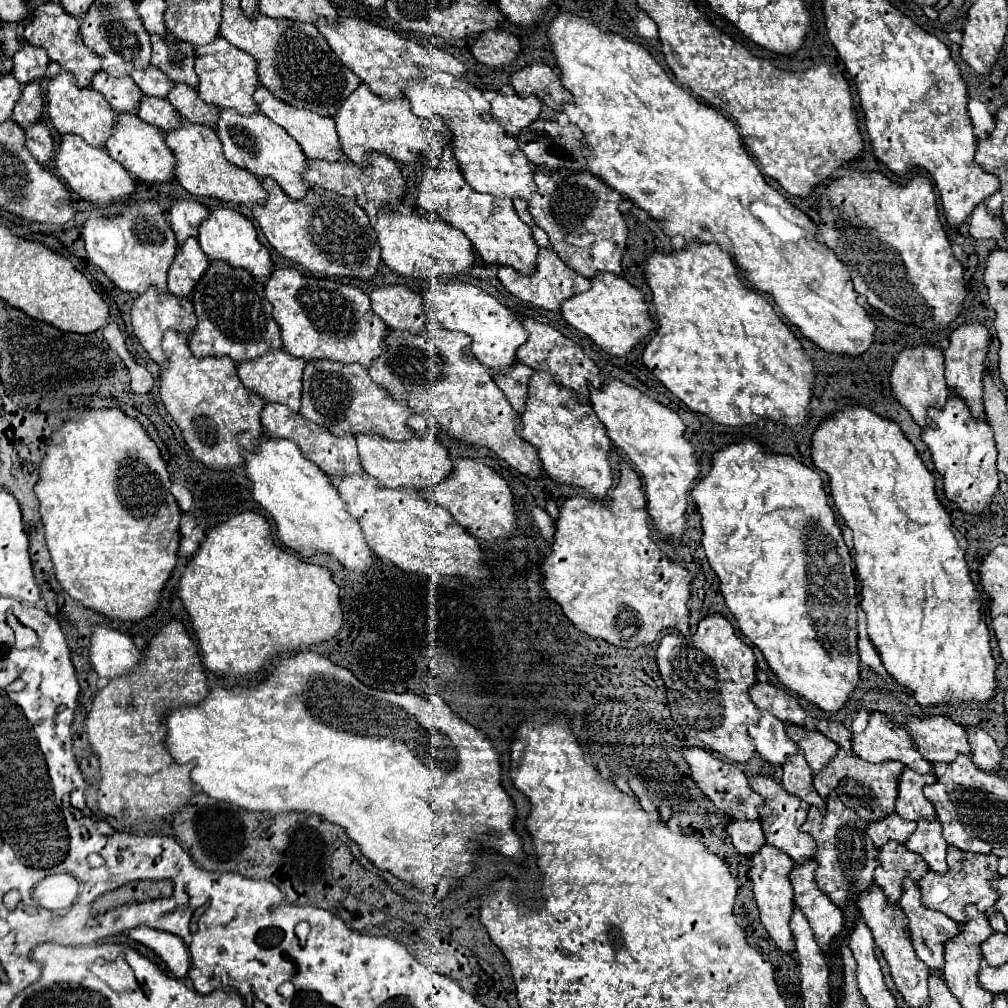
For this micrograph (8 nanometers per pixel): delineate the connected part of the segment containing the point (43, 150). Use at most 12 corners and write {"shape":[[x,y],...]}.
{"shape":[[43,122],[25,128],[27,148],[43,166],[53,158],[53,138]]}

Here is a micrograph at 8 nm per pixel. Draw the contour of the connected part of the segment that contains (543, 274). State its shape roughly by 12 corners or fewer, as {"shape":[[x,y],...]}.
{"shape":[[539,250],[537,272],[525,278],[499,268],[513,296],[559,312],[563,300],[591,288],[589,278]]}

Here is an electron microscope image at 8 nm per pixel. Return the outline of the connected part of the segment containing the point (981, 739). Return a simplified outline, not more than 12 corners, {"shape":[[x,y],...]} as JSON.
{"shape":[[967,728],[977,768],[997,774],[1001,750],[981,728]]}

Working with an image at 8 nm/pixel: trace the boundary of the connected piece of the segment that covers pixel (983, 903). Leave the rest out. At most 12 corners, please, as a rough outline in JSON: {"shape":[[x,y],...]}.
{"shape":[[949,846],[949,872],[929,872],[921,904],[967,922],[995,906],[997,856]]}

